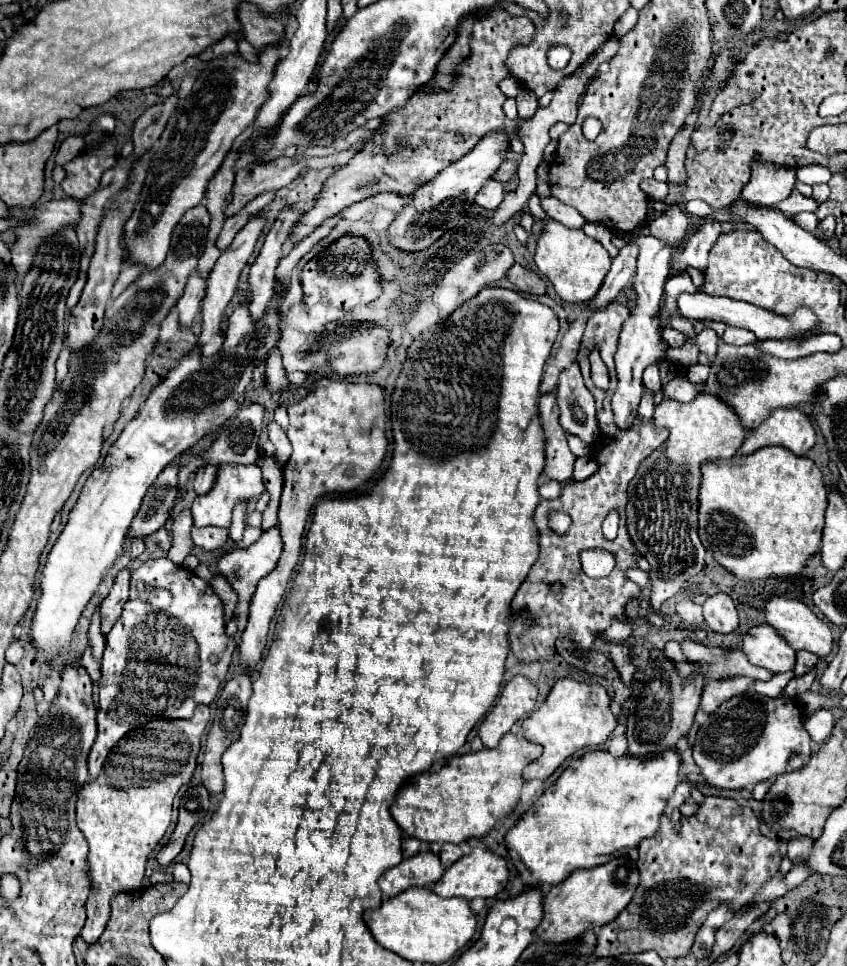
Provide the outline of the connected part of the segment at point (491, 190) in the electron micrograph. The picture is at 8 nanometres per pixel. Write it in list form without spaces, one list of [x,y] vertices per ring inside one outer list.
[[[490,180],[478,194],[476,194],[476,204],[482,206],[482,208],[488,208],[488,210],[494,210],[496,206],[500,206],[504,198],[504,184],[498,182],[498,180]]]

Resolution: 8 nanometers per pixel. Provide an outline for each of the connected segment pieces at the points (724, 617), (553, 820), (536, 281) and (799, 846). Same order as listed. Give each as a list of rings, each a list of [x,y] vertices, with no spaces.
[[[718,592],[704,602],[704,620],[714,632],[734,632],[738,628],[738,610],[726,592]]]
[[[676,748],[642,760],[632,758],[628,754],[612,756],[606,750],[590,750],[576,762],[572,760],[562,772],[562,776],[550,788],[544,790],[544,794],[534,802],[534,806],[508,832],[508,846],[516,846],[522,860],[522,866],[518,866],[518,870],[524,878],[524,884],[554,886],[566,880],[576,868],[592,868],[604,864],[612,858],[622,856],[640,840],[656,834],[660,818],[666,810],[666,802],[674,794],[676,786],[682,782],[680,768],[682,756],[676,752]]]
[[[512,266],[510,272],[508,272],[508,280],[512,284],[516,284],[516,288],[526,292],[526,294],[530,294],[530,292],[536,294],[536,296],[546,294],[544,280],[536,272],[532,272],[532,270],[524,268],[524,266]]]
[[[796,836],[790,840],[788,844],[788,858],[794,862],[800,862],[800,858],[804,858],[804,854],[808,854],[808,850],[812,850],[814,840],[808,840],[806,836]]]

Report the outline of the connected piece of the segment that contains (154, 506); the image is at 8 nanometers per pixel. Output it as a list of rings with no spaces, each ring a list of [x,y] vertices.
[[[180,458],[172,462],[172,466],[168,466],[168,470],[160,474],[160,478],[156,478],[156,486],[152,486],[152,490],[148,490],[148,494],[144,496],[140,512],[136,514],[128,530],[130,538],[136,538],[136,536],[144,538],[166,524],[178,496],[178,488],[176,488],[178,470],[180,470]]]

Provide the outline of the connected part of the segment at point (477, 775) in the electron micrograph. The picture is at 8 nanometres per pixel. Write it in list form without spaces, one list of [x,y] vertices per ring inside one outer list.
[[[508,732],[500,744],[496,748],[484,748],[480,752],[470,752],[470,754],[462,754],[462,756],[454,756],[446,762],[446,766],[442,766],[442,770],[438,772],[424,772],[414,776],[408,784],[404,784],[394,800],[394,804],[390,806],[390,814],[396,820],[396,824],[412,838],[424,840],[424,842],[452,842],[452,844],[460,844],[466,842],[470,838],[482,838],[484,834],[488,834],[494,824],[506,816],[510,816],[514,812],[514,808],[520,802],[520,792],[524,786],[524,778],[522,778],[522,768],[536,760],[542,754],[542,746],[524,740],[520,734],[512,734]]]

